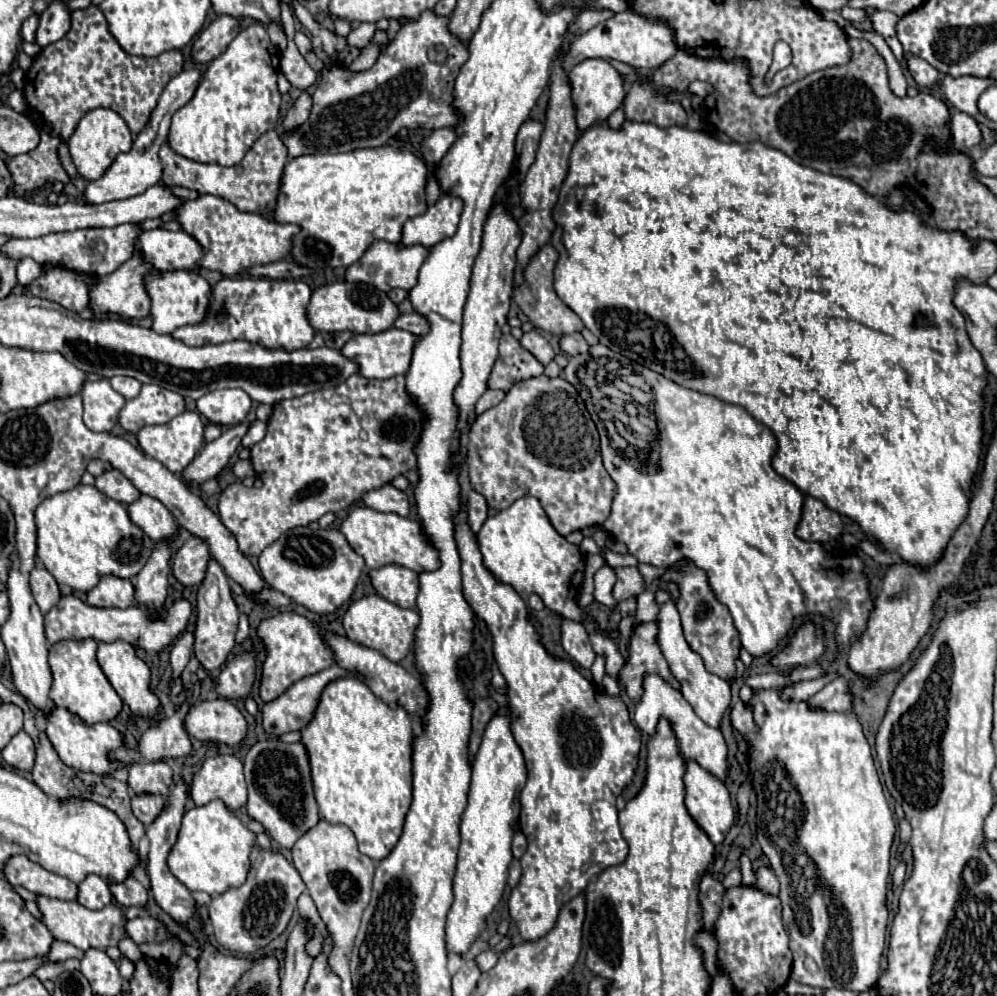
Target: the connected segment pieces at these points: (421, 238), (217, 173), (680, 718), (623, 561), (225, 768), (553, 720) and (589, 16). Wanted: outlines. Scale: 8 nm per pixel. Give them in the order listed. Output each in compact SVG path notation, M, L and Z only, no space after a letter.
M443 195L423 215L413 217L405 223L399 247L405 249L405 247L421 245L425 249L431 249L433 245L453 235L453 231L457 231L459 215L461 215L461 201Z
M267 131L261 135L253 147L247 151L241 163L235 167L221 167L221 165L205 165L191 161L187 157L177 155L167 143L159 151L161 163L163 163L163 183L167 185L177 185L185 187L197 193L209 193L217 195L229 203L233 203L239 211L253 211L253 213L267 213L277 197L279 191L279 181L281 181L281 171L287 163L285 155L285 145L281 143L277 131Z
M647 673L643 677L643 695L635 703L635 725L645 733L655 735L659 719L669 721L673 735L677 739L679 751L685 759L697 759L697 763L701 763L701 767L705 767L707 771L713 771L713 775L717 775L719 779L725 779L725 775L727 775L727 747L725 747L725 739L723 739L721 731L715 727L709 727L703 719L699 719L693 711L693 707L681 695L681 691L677 691L673 685L669 685L663 677Z
M607 549L607 563L611 567L625 567L625 565L637 567L639 565L639 561L633 555L617 555L617 553L611 553L609 549Z
M217 755L205 759L199 773L193 777L191 799L197 807L213 799L221 799L231 811L247 803L247 787L243 779L243 763L235 755Z
M461 507L455 523L455 541L461 555L463 595L471 609L483 617L493 635L493 655L509 685L509 703L513 707L513 715L517 717L513 721L513 735L525 755L529 771L529 779L519 795L519 829L527 837L529 847L521 857L523 875L509 897L509 913L519 927L521 937L525 941L535 941L555 925L561 907L577 897L595 875L603 873L607 867L625 863L629 845L621 835L615 801L623 789L633 783L639 765L641 731L631 723L629 709L619 695L605 693L591 679L583 677L571 661L557 659L547 653L537 629L527 619L523 599L513 591L513 587L497 583L495 577L485 569L475 535L469 535L465 507Z
M599 9L599 11L583 11L579 17L577 17L577 21L569 27L569 31L571 33L585 33L585 31L589 31L589 29L593 29L595 25L599 25L599 23L603 23L605 19L609 19L613 15L613 11L609 11L609 9Z

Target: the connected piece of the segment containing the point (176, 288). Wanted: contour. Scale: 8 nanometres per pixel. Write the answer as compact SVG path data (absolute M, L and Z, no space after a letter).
M167 271L167 273L145 273L145 291L151 299L151 319L153 331L171 333L177 327L199 323L205 317L205 307L209 301L209 283L195 271Z

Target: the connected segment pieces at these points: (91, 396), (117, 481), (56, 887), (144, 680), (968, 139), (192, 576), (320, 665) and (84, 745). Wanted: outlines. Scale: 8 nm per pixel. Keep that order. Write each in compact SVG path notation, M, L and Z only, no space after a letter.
M99 379L93 383L85 383L83 391L83 421L93 431L111 431L117 423L117 415L125 405L125 397L117 393L109 379Z
M111 469L103 475L97 477L95 487L105 493L109 499L119 501L123 505L131 505L133 501L137 501L141 497L141 491L119 471L119 469Z
M25 855L9 857L3 865L3 875L11 885L21 885L39 895L57 899L77 897L77 885L71 879L59 877L57 873L43 869L39 863L33 863Z
M113 641L113 643L99 643L97 647L97 661L107 675L113 689L119 693L119 697L131 707L135 715L151 715L159 709L159 699L149 691L149 667L137 657L137 651L127 641Z
M959 111L953 113L949 127L951 127L951 141L957 149L965 151L965 149L979 145L981 131L979 131L977 121L971 115L965 115L965 113L959 113Z
M191 537L173 555L173 561L171 561L173 577L185 587L199 585L205 577L205 567L209 559L211 559L211 553L207 549L207 543L203 539Z
M279 613L275 617L263 619L257 627L257 637L267 649L259 685L259 695L263 701L273 701L295 681L329 669L333 665L333 653L325 647L323 639L319 637L315 623L297 613Z
M57 705L51 707L51 711L47 713L45 719L47 719L45 735L65 765L79 769L79 771L93 771L99 775L107 775L113 767L121 765L121 763L109 763L109 759L107 759L107 753L113 747L123 745L123 735L115 727L111 727L109 723L87 725L77 715L73 715L71 711L67 711L63 707L57 707Z

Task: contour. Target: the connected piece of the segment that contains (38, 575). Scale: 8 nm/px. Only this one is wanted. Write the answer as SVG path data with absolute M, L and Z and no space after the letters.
M37 561L35 569L31 571L31 591L33 591L33 597L35 597L41 613L47 613L47 611L49 611L51 607L55 607L57 601L61 599L57 581L55 581L53 575L41 565L41 561Z

